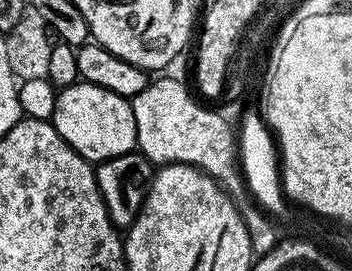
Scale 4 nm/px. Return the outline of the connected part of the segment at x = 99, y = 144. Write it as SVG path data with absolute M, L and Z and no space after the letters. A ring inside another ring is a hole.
M80 80L74 86L65 86L56 95L56 106L50 119L57 132L86 159L99 164L108 158L117 158L136 150L134 112L129 99L118 96L106 88Z

